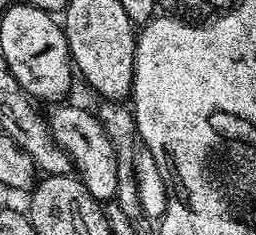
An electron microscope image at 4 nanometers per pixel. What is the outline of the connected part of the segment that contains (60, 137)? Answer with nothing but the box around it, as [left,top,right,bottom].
[46,103,118,202]

